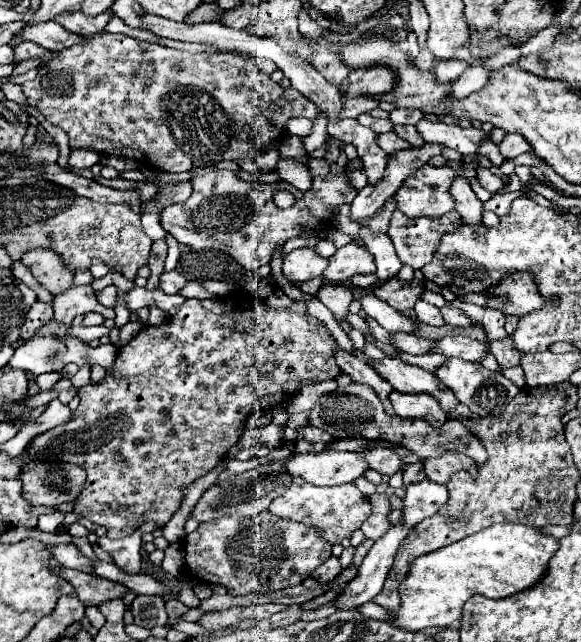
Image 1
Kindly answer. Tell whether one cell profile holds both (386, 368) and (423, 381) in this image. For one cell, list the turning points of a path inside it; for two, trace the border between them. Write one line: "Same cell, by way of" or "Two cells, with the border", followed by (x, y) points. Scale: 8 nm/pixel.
Same cell, by way of (408, 379)

